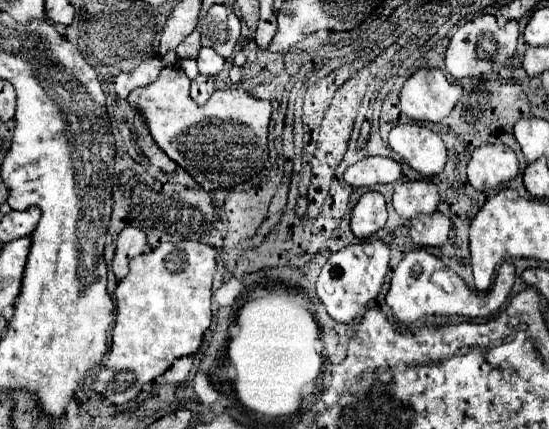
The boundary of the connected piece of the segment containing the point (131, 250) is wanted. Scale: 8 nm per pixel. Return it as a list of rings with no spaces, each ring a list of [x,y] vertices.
[[[127,226],[121,230],[121,234],[117,238],[115,258],[113,258],[113,272],[115,272],[117,280],[121,280],[123,276],[129,274],[129,260],[143,254],[145,250],[147,250],[147,238],[145,238],[143,230],[139,230],[135,226]]]

